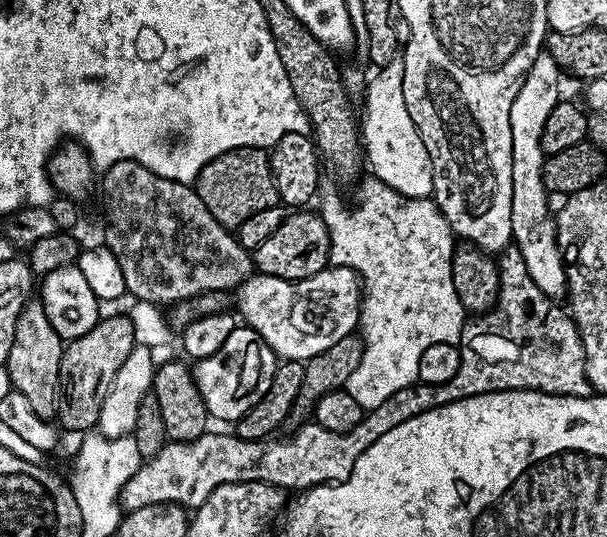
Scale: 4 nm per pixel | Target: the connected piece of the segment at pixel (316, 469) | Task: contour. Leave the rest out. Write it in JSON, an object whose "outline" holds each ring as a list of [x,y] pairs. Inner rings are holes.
{"outline":[[[509,246],[499,253],[498,267],[500,269],[500,285],[498,286],[498,294],[496,302],[486,312],[479,313],[475,318],[469,319],[465,323],[462,334],[460,335],[460,365],[454,374],[454,378],[450,378],[441,384],[425,384],[417,382],[406,386],[402,390],[398,390],[398,394],[390,394],[390,398],[386,398],[386,402],[382,402],[382,406],[367,409],[362,418],[362,422],[358,422],[358,426],[354,426],[354,430],[346,430],[345,432],[335,432],[334,430],[326,430],[320,424],[315,422],[305,422],[295,429],[293,436],[288,436],[285,440],[276,440],[280,438],[269,438],[267,440],[243,440],[240,436],[228,432],[215,432],[209,430],[203,436],[187,440],[181,444],[169,442],[164,445],[162,450],[158,450],[158,454],[147,457],[141,463],[140,469],[134,474],[134,478],[130,478],[130,482],[126,482],[120,489],[118,504],[125,513],[134,510],[142,510],[142,506],[150,506],[151,504],[180,504],[183,508],[195,510],[206,502],[206,498],[210,498],[210,494],[214,494],[214,490],[218,486],[226,486],[227,484],[237,484],[238,482],[266,482],[273,484],[276,488],[291,490],[291,488],[300,488],[296,490],[307,490],[315,488],[317,484],[331,484],[345,480],[347,476],[354,470],[354,462],[360,454],[365,453],[370,446],[374,446],[374,442],[378,442],[378,438],[382,438],[382,434],[387,434],[389,430],[394,430],[394,426],[398,426],[402,422],[406,422],[406,418],[414,418],[418,414],[426,414],[426,410],[434,410],[438,406],[446,406],[455,400],[462,398],[470,398],[474,394],[486,394],[487,392],[501,392],[502,390],[538,390],[546,394],[554,394],[555,396],[586,396],[589,395],[590,385],[588,375],[586,374],[586,358],[584,357],[584,347],[582,346],[582,338],[579,330],[576,329],[576,323],[572,321],[571,315],[567,311],[564,312],[559,308],[559,303],[553,300],[553,297],[546,295],[542,290],[538,290],[538,282],[534,282],[534,278],[530,278],[530,270],[526,270],[526,262],[522,262],[522,254],[515,246]]]}

